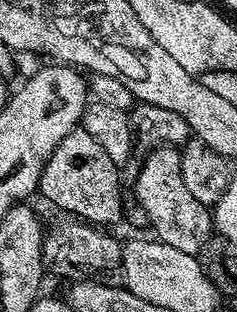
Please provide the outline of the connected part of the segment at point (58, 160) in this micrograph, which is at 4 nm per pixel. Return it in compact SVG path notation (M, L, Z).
M80 129L67 133L63 141L51 153L41 174L39 195L49 203L54 203L66 216L76 217L89 225L112 225L122 222L121 193L123 184L119 169L103 153L99 141L91 133Z

